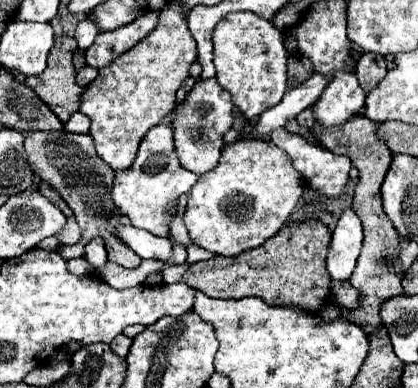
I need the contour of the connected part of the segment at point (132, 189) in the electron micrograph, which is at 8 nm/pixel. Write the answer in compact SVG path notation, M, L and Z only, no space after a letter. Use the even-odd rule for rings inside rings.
M161 123L161 125L153 127L153 131L149 131L145 135L145 139L141 141L139 153L137 153L131 169L115 175L113 201L119 207L119 211L125 217L129 217L131 225L165 237L169 233L169 221L177 215L179 197L185 191L189 191L197 183L197 179L199 179L197 175L193 175L181 167L181 161L175 153L175 145L173 145L171 123Z

